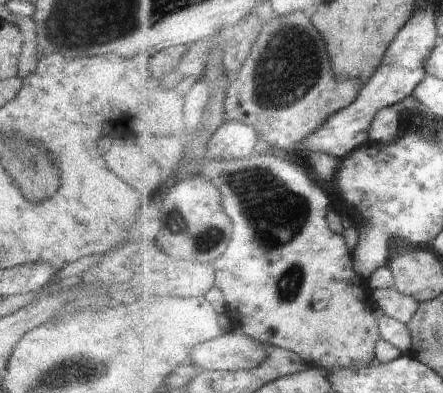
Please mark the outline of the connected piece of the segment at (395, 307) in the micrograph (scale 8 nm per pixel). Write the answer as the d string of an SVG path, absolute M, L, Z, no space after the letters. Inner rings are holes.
M396 286L388 289L376 289L374 301L387 315L409 324L420 309L420 302L411 295L400 291Z

